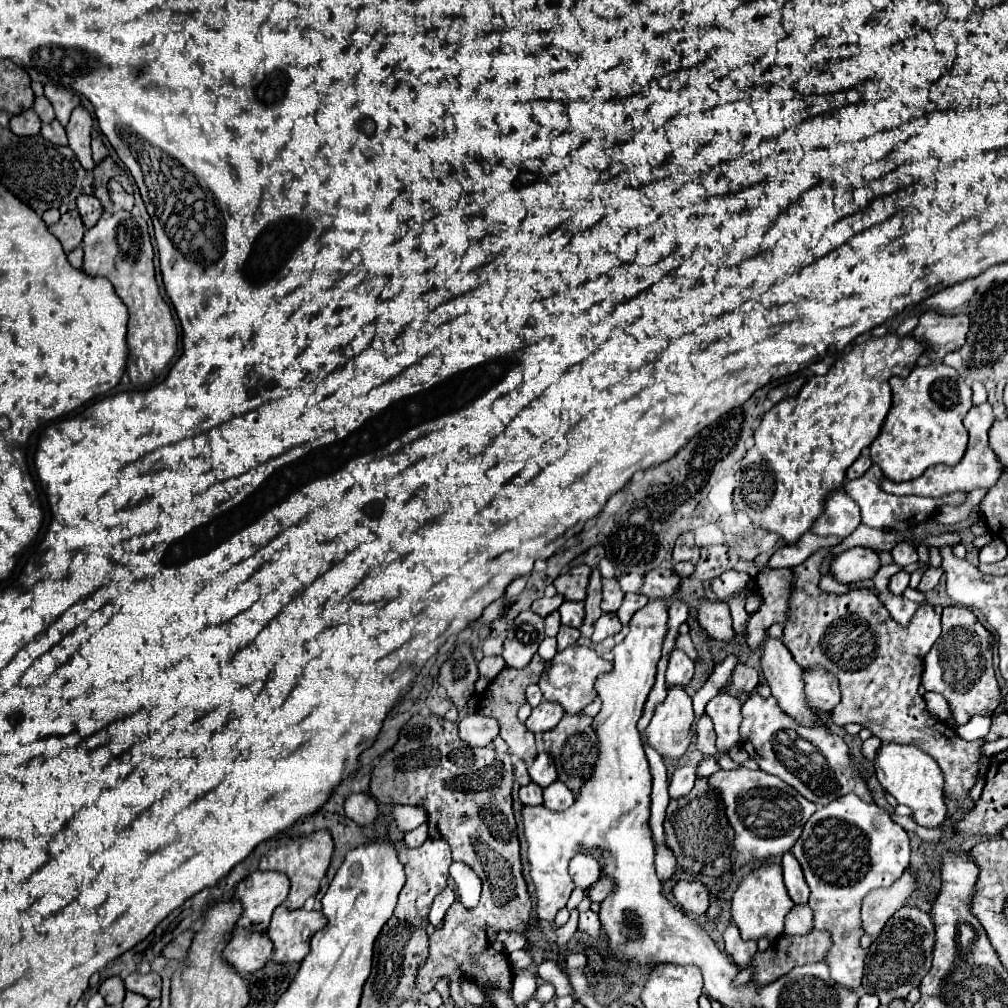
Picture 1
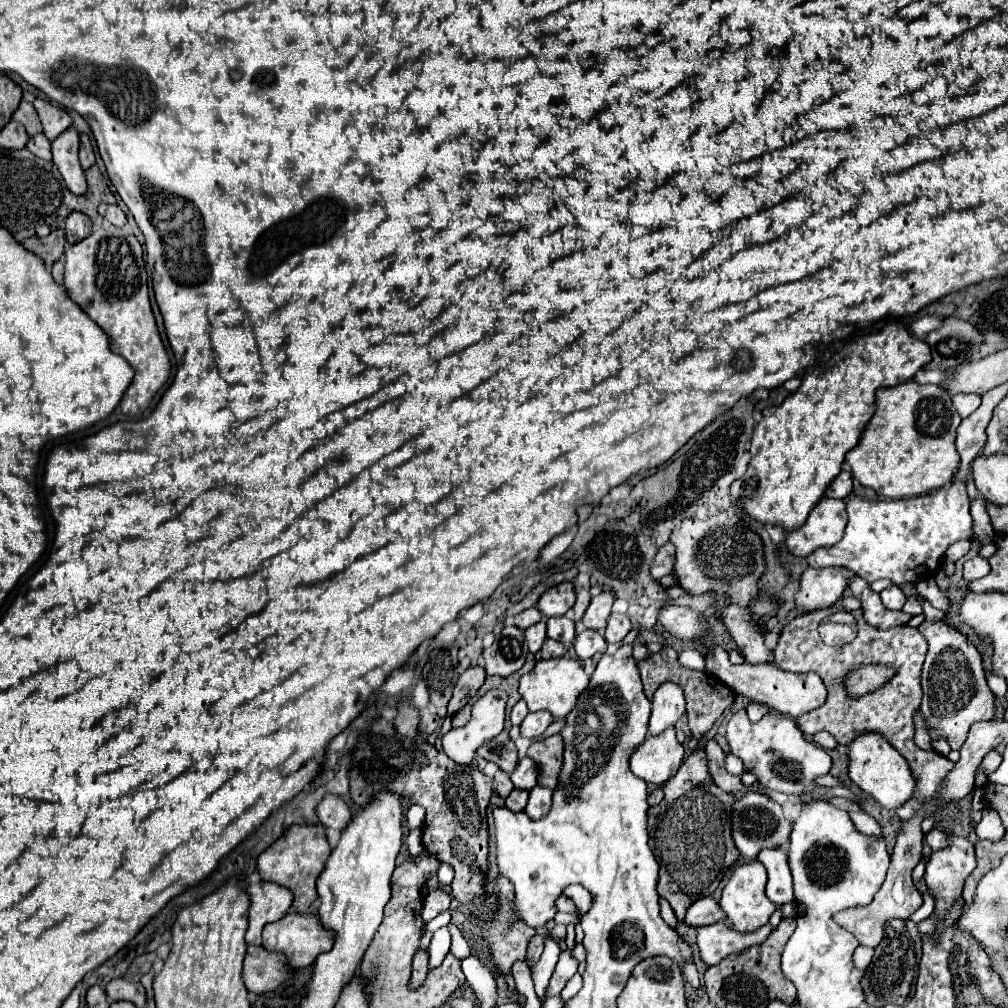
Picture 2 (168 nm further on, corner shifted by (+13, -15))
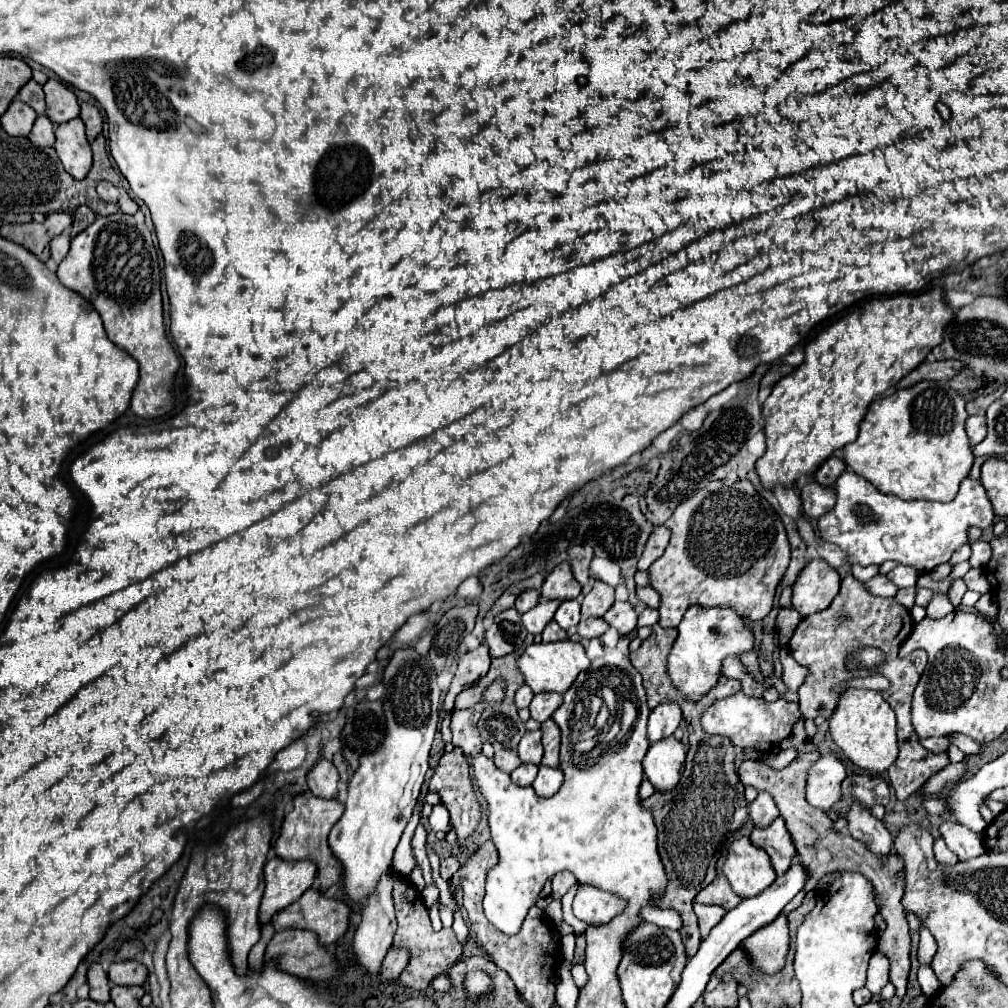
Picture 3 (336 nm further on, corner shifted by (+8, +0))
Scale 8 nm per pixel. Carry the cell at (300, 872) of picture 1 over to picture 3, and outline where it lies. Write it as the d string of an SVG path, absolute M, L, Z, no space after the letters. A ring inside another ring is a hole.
M298 795L294 799L294 809L286 815L280 837L276 839L278 857L286 861L300 861L300 859L316 861L320 889L332 887L338 881L342 881L342 865L336 861L328 845L328 833L342 817L342 813L344 813L344 803L340 803L338 799L318 799L314 795Z

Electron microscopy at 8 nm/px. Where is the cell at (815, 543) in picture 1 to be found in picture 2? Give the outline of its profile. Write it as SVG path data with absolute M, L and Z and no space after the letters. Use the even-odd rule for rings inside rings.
M953 482L931 494L909 500L863 500L851 494L847 496L847 516L849 516L849 524L845 528L845 536L829 550L817 550L809 554L807 562L813 568L823 568L823 566L849 568L869 584L881 578L889 578L893 580L893 584L901 584L901 582L915 582L933 576L941 566L939 562L947 546L951 546L957 540L971 538L969 498L965 492L965 484L961 482Z

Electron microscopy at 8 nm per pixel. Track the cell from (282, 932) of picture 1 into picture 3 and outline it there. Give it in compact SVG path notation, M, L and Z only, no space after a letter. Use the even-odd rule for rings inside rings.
M308 889L294 905L304 913L302 927L318 933L322 945L344 937L350 921L350 907L340 899L328 899L318 889Z

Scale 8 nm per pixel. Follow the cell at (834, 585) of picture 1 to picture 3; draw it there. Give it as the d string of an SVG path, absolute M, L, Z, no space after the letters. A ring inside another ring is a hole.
M876 575L866 583L866 589L874 595L882 595L882 597L894 597L894 593L898 593L898 587L888 581L886 575Z

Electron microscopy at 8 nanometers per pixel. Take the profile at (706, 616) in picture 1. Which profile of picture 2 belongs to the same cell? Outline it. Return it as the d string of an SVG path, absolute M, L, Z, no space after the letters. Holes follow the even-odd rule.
M713 646L709 648L707 656L705 656L705 670L707 674L713 674L717 680L721 680L725 686L729 686L735 694L743 694L753 702L759 702L763 706L773 708L775 712L789 716L789 718L797 718L803 716L805 712L817 710L821 704L825 704L825 696L827 696L827 688L821 682L821 678L813 672L807 674L791 674L791 672L783 672L779 670L775 664L741 664L741 666L733 666L729 662L729 654L721 648L721 646Z

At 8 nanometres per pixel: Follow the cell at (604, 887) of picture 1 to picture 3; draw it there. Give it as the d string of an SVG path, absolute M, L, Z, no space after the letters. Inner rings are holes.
M570 871L556 873L556 877L552 879L552 897L560 899L574 885L574 881L576 881L576 877Z

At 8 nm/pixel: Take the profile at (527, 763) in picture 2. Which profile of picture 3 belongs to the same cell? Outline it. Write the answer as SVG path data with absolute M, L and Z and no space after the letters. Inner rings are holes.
M528 731L520 739L520 743L518 743L518 757L522 759L522 763L540 765L540 759L542 759L542 753L544 753L540 737L542 737L540 731Z

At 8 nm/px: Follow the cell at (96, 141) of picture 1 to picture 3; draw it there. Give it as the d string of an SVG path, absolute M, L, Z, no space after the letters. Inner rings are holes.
M82 101L82 103L80 103L80 119L82 119L84 125L86 125L86 137L88 137L88 141L92 143L94 137L96 137L98 133L102 133L102 115L100 115L98 107L92 105L92 103Z

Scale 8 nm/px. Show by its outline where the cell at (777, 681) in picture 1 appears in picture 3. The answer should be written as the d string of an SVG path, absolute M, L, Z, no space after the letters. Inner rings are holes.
M746 479L738 481L710 481L694 497L676 507L672 517L664 523L670 529L670 543L660 559L656 559L648 573L650 585L660 593L660 625L678 627L682 615L690 605L718 607L730 605L748 621L760 621L774 605L776 587L790 563L790 545L784 533L784 525L772 505L762 499L754 485Z

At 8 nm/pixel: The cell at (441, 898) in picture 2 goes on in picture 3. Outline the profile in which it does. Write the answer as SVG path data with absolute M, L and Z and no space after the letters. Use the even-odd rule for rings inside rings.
M450 855L450 857L446 857L446 859L442 859L442 867L440 867L440 873L442 873L442 879L450 879L456 871L460 869L460 861L458 861L458 857L456 855Z

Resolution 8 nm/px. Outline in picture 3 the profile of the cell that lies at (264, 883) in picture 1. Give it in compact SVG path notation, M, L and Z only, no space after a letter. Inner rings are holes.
M272 857L264 867L266 891L260 905L260 923L272 919L274 913L302 897L312 887L316 865L312 861L282 861Z

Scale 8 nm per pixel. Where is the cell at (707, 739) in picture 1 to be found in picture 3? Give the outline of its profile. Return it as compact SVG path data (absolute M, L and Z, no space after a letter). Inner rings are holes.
M818 751L806 753L806 757L796 757L788 767L780 771L770 769L764 761L746 759L740 765L738 775L744 785L752 785L758 791L770 793L774 803L778 805L780 815L784 817L786 827L796 843L796 850L802 857L802 865L810 869L810 881L806 883L804 891L812 891L816 887L816 881L819 881L822 875L834 871L860 872L872 881L878 893L878 903L882 907L880 915L884 917L888 925L886 931L880 935L878 951L890 959L890 981L896 987L896 997L902 999L906 993L906 979L910 971L910 929L908 929L908 921L906 921L904 907L902 907L902 895L906 887L902 859L897 854L890 854L886 858L886 863L882 863L882 860L880 861L880 858L872 854L861 841L834 831L833 822L820 809L810 809L804 795L806 795L806 773L814 759L818 759Z

